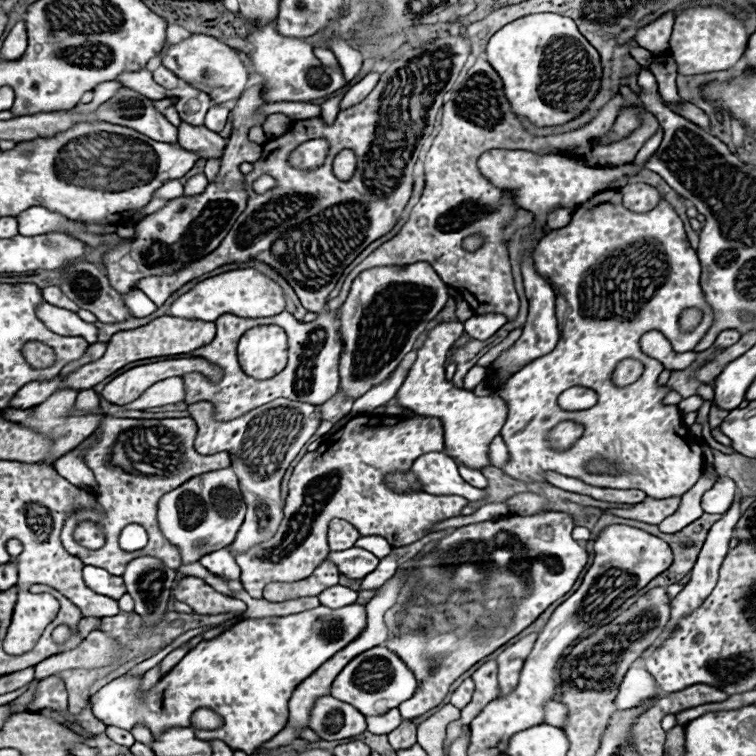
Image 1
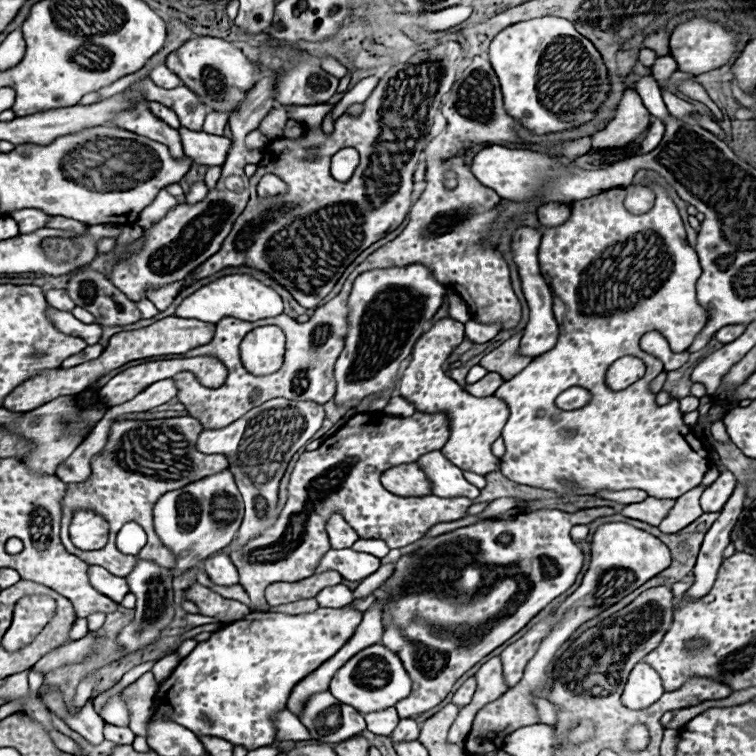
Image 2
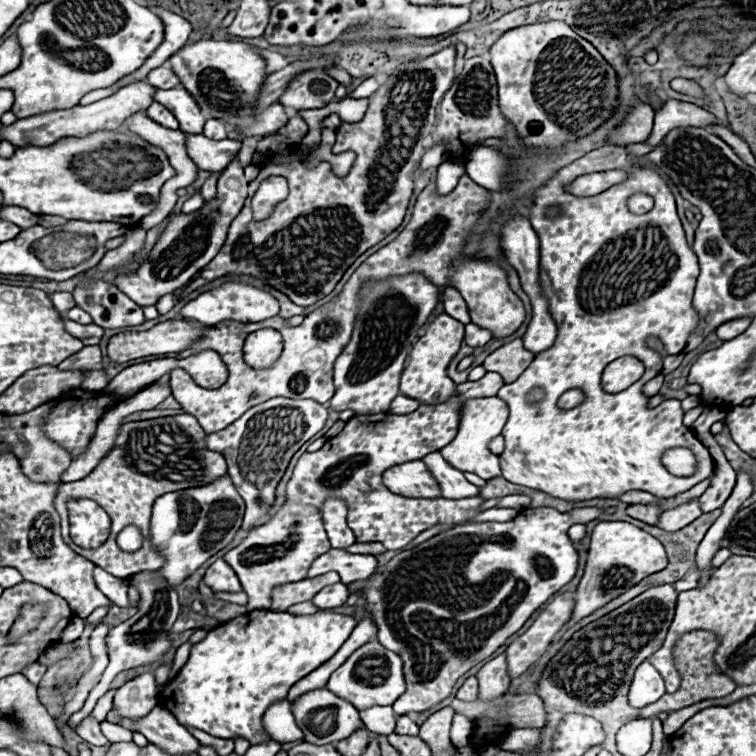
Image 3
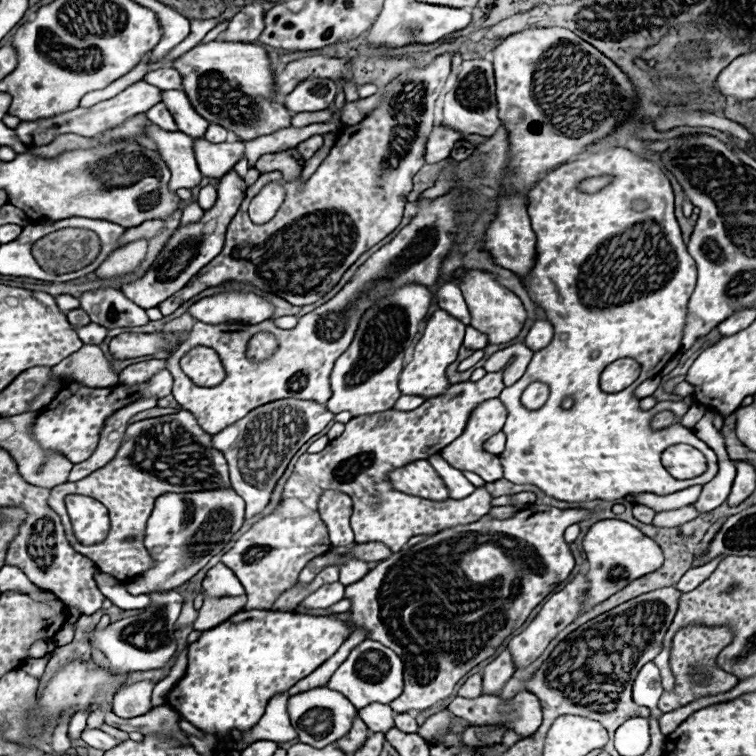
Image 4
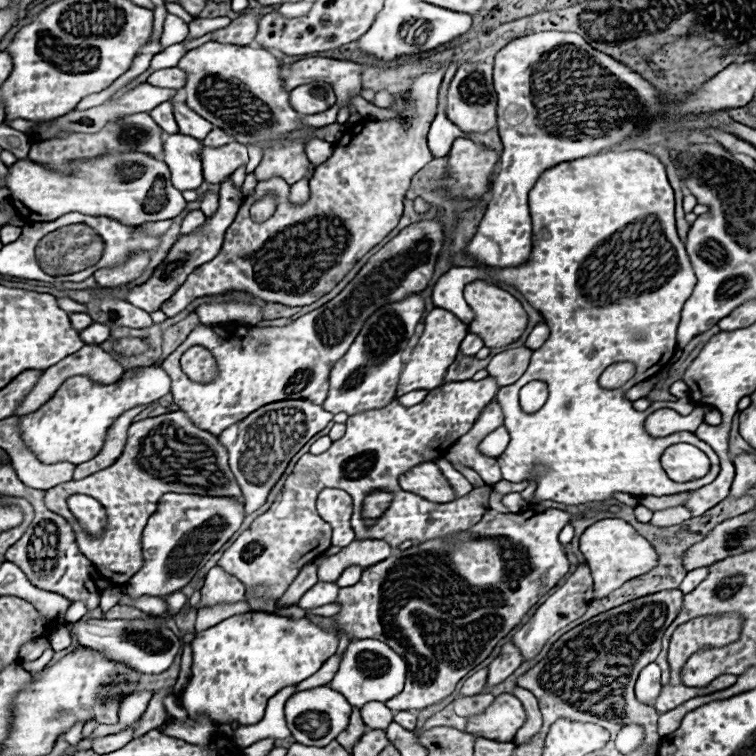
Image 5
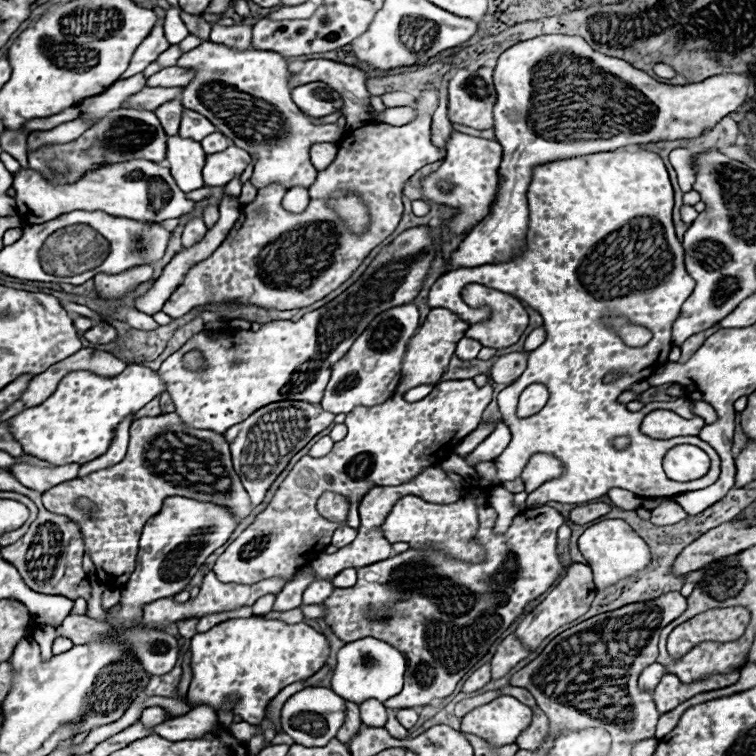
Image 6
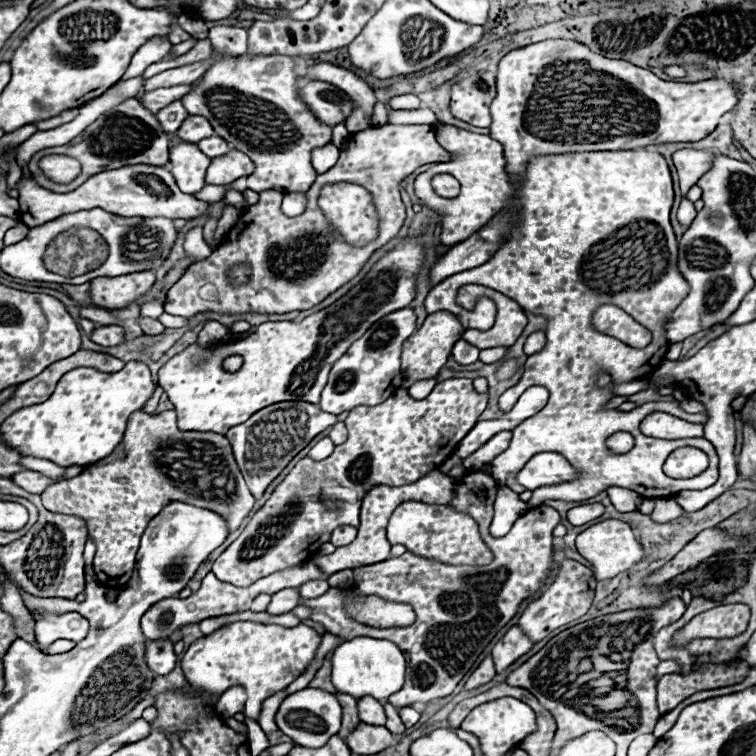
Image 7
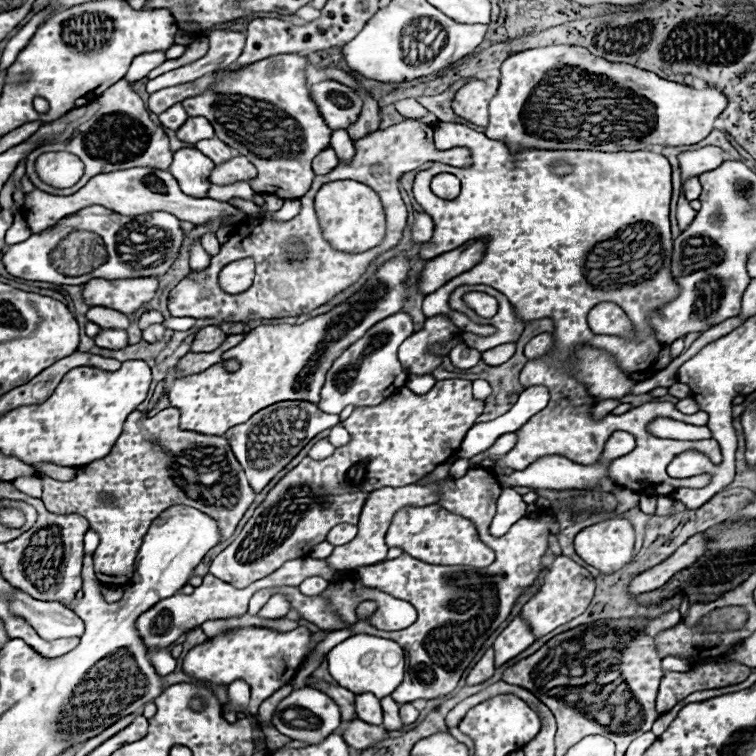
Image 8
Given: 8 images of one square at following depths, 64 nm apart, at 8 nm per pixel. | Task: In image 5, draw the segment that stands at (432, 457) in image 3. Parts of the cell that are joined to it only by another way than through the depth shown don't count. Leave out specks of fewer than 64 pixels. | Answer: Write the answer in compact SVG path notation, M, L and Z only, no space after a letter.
M440 458L440 460L436 460L436 464L438 464L438 468L442 470L442 474L448 478L448 482L450 482L450 486L454 488L454 492L456 492L458 498L460 498L460 496L466 496L466 494L472 490L470 482L468 482L458 470L454 470L448 460Z

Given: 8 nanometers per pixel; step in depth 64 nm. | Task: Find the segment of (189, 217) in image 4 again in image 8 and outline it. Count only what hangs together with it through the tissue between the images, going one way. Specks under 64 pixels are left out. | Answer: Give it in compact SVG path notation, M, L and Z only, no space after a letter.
M194 242L192 246L190 246L190 270L192 272L202 272L202 270L206 270L206 264L210 262L210 258L208 258L208 254L204 252L204 248L202 248L202 244L200 242Z

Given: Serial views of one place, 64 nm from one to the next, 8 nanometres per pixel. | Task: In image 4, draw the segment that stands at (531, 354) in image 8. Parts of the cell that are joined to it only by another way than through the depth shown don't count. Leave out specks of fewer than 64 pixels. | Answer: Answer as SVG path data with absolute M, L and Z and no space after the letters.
M536 320L526 336L526 346L534 352L542 350L550 342L550 330L552 330L552 324L548 320Z

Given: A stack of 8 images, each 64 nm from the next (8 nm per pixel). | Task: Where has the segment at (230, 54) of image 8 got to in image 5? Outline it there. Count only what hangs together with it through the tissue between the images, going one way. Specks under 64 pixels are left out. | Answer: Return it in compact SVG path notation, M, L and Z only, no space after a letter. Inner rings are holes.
M246 10L240 14L240 18L232 20L230 26L214 30L212 40L218 40L222 44L250 46L254 42L256 32L258 32L258 18L254 14L250 14L250 10ZM162 68L148 76L148 84L154 84L158 88L182 88L186 82L186 72L180 72L180 68Z

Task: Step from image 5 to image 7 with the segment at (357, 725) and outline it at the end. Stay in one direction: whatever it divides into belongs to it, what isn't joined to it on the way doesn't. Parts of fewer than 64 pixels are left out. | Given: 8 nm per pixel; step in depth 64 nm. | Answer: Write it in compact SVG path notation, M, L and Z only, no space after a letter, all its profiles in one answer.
M334 692L334 694L336 694L336 698L338 698L340 704L342 704L342 728L340 728L338 736L346 738L346 736L352 732L354 724L360 722L358 710L356 710L356 700L354 700L352 696L348 696L348 694L342 694L342 692Z

